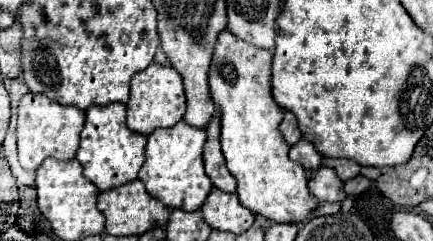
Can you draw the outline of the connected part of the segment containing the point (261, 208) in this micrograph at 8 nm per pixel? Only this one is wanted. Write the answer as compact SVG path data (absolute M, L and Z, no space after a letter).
M228 29L222 31L210 65L210 97L220 111L222 153L238 183L240 203L270 221L300 223L318 207L318 201L308 193L302 165L288 159L290 147L278 131L284 111L272 99L270 65L272 51L258 49L234 37Z

